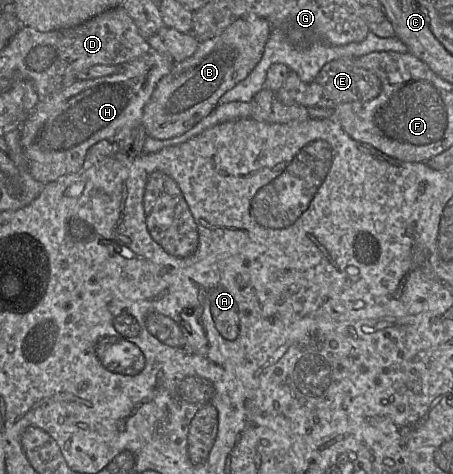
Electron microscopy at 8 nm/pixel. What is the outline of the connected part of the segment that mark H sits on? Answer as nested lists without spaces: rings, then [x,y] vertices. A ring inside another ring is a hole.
[[[151,49],[123,64],[120,73],[96,79],[77,80],[69,87],[41,98],[19,130],[20,144],[27,158],[31,176],[47,185],[63,176],[75,174],[82,168],[88,150],[103,140],[115,144],[120,153],[136,155],[132,147],[135,142],[134,132],[136,127],[142,124],[144,107],[157,83],[170,72],[173,63],[170,57]]]

